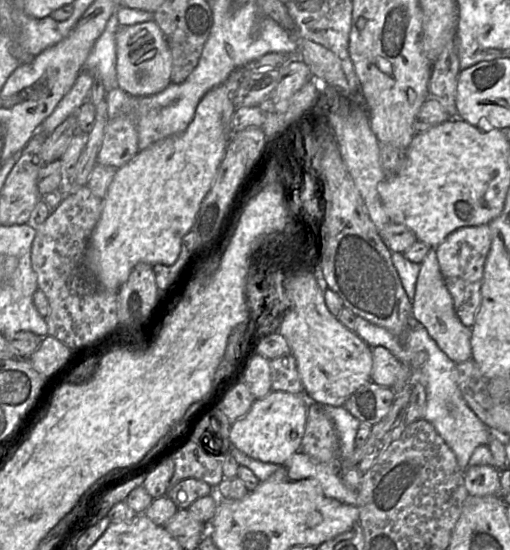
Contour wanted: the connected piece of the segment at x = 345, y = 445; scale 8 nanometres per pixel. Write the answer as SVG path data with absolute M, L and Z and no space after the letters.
M322 405L333 421L339 437L339 459L347 460L355 450L355 437L361 421L350 414L343 406Z

